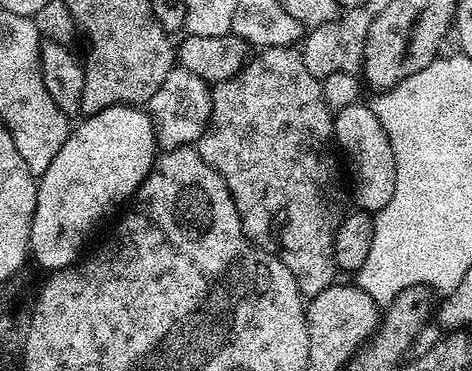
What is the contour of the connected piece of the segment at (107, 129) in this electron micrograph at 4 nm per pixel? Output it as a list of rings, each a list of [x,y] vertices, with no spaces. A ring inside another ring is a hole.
[[[118,105],[82,121],[71,129],[66,144],[58,148],[58,156],[50,160],[50,168],[38,178],[30,258],[44,272],[64,270],[81,257],[80,249],[92,229],[115,206],[123,207],[135,195],[158,157],[152,118],[141,107]]]

